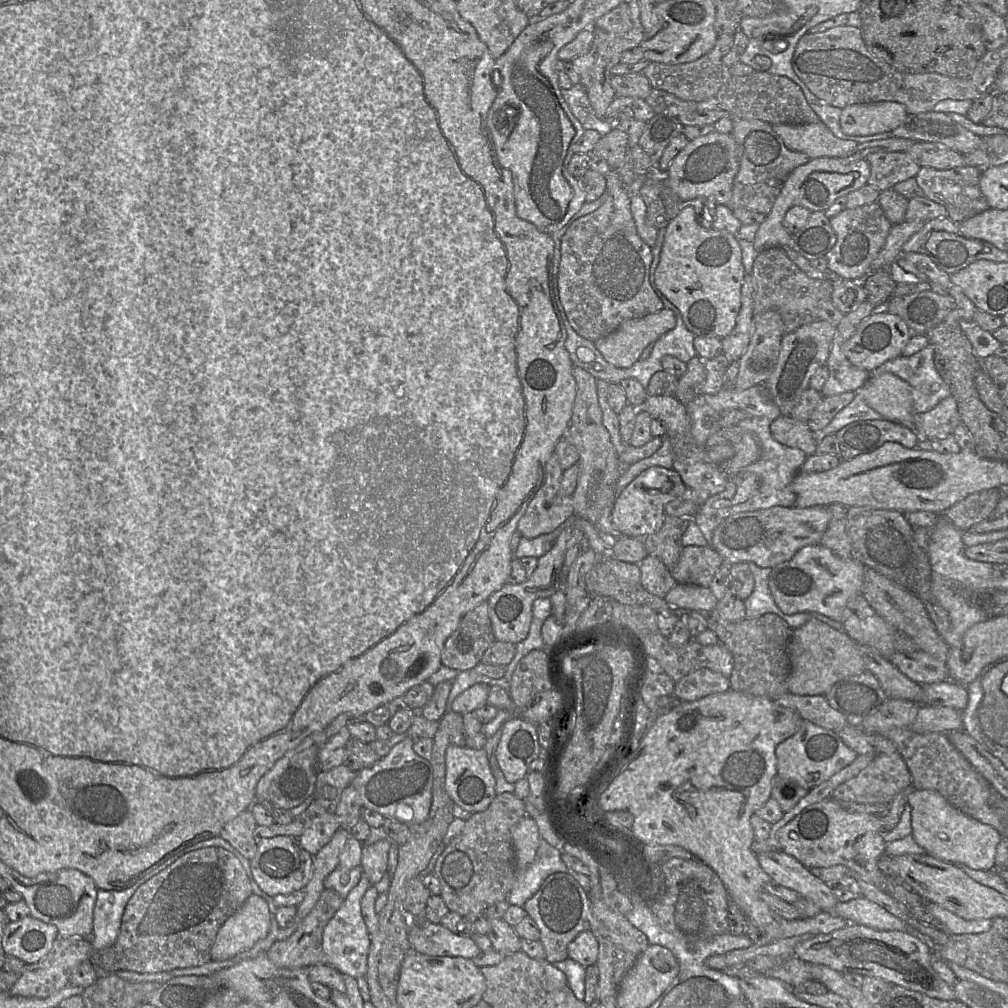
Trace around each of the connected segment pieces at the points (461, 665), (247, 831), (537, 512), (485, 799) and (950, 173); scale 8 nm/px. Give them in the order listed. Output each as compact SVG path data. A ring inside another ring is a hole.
M482 602L461 620L459 627L447 638L442 650L442 665L459 672L475 668L487 649L496 641L489 616L489 604Z
M247 809L228 822L220 836L252 860L257 852L257 843L253 835L256 826L251 810Z
M554 452L546 463L546 479L543 486L518 522L517 530L522 537L533 539L552 533L574 515L572 497L558 496L563 473L564 470Z
M449 745L446 749L445 788L453 802L471 813L485 811L496 797L496 779L491 771L486 751Z
M969 165L946 170L921 167L915 179L923 196L944 206L947 217L955 223L961 223L990 208L979 186L981 171L982 169Z

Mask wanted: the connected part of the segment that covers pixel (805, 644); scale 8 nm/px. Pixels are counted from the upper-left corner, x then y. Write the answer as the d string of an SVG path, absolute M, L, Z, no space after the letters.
M816 618L793 629L788 643L788 656L790 673L787 688L788 692L797 695L824 695L838 681L867 670L859 644L845 631Z

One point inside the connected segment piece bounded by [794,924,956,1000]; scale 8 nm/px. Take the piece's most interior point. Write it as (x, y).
(897, 957)

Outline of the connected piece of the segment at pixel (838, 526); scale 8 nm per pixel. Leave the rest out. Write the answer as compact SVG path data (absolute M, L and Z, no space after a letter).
M831 504L827 507L831 512L831 519L818 544L829 548L840 558L852 558L852 546L846 532L848 507L842 504Z

